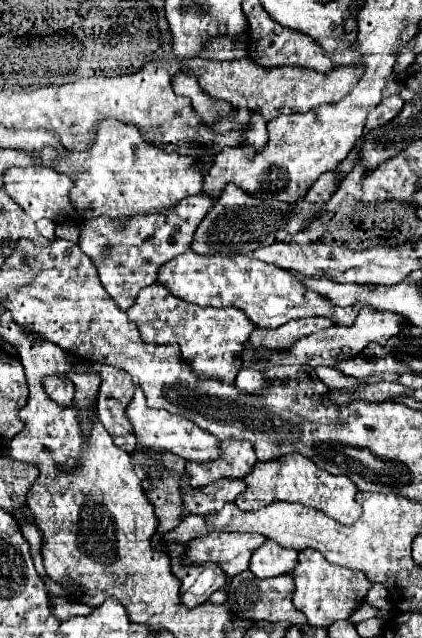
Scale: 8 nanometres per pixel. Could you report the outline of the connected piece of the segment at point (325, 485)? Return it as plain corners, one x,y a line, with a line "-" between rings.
289,454
281,456
277,460
277,484
275,484
275,500
277,502
301,502
305,506
311,506
315,510
325,512
339,524
351,524
357,522
361,516
361,506
355,502
357,486
347,476
333,476
325,470
317,468
309,458
303,458
301,454

